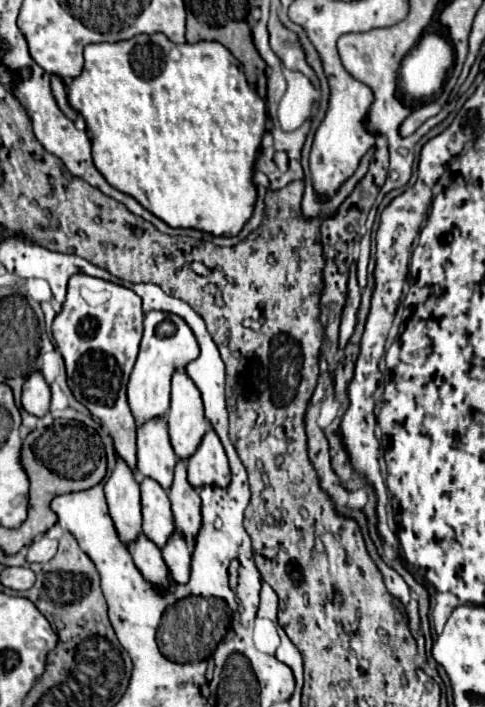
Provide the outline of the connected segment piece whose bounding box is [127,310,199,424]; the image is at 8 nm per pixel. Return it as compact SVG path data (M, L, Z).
M157 310L145 314L145 332L141 340L141 350L127 386L129 406L137 424L167 414L173 372L183 370L197 356L199 356L197 338L181 316L175 316L171 312L157 312Z

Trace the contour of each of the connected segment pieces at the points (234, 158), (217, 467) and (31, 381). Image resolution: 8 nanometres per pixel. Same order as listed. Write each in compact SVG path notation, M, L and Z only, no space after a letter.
M161 32L151 34L151 36L139 34L139 36L133 36L131 40L121 40L121 42L111 42L111 44L107 42L87 44L85 66L81 74L75 76L71 84L67 86L67 102L71 104L73 110L77 110L85 118L87 130L91 132L91 142L93 142L93 162L113 188L133 196L143 208L147 208L149 212L153 212L157 218L161 218L173 228L197 228L197 230L203 230L215 236L237 236L241 232L257 200L257 190L253 186L251 174L253 174L253 162L261 146L261 138L265 134L267 112L265 112L265 102L247 84L241 66L235 62L235 56L223 44L205 42L205 40L195 42L195 44L187 44L187 42L175 44Z
M209 428L199 444L199 448L187 458L189 484L199 486L221 486L229 484L229 462L223 444L213 428Z
M31 372L23 384L23 408L33 416L45 416L49 412L51 390L41 372Z

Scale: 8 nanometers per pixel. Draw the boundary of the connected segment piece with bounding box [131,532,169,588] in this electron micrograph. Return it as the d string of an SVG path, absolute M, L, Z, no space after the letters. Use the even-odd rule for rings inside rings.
M143 532L139 534L139 540L135 540L135 544L131 546L131 556L145 580L159 588L163 584L163 578L167 578L169 570L161 558L161 550L155 544L151 544L151 540L143 536Z

